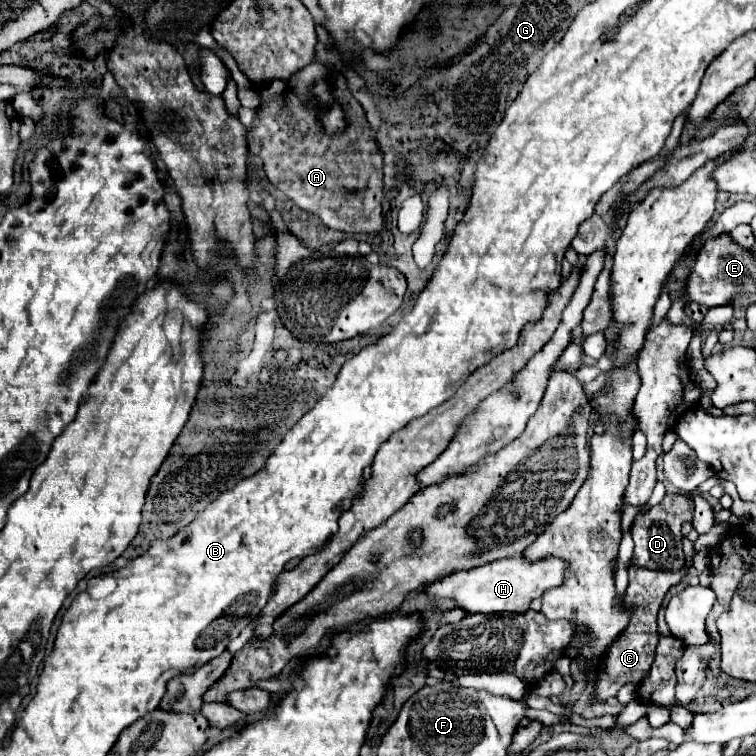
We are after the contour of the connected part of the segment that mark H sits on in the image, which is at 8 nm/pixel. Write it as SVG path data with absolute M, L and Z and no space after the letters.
M513 556L511 560L499 560L493 564L485 564L481 568L471 568L465 572L449 574L433 584L429 584L423 592L431 598L449 598L455 600L459 608L467 614L500 614L503 612L525 612L529 610L529 602L539 598L545 590L555 588L563 580L563 570L567 564L557 558L539 560L537 564L529 564L521 560L521 556Z

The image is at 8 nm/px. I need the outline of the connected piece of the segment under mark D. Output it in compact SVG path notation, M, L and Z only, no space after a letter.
M667 492L661 504L653 506L647 512L639 512L631 524L631 536L635 542L633 566L649 568L649 570L659 570L659 572L669 572L669 570L681 570L685 564L683 558L683 548L681 548L681 526L683 522L689 522L693 516L693 500L683 496L683 494L673 494Z

